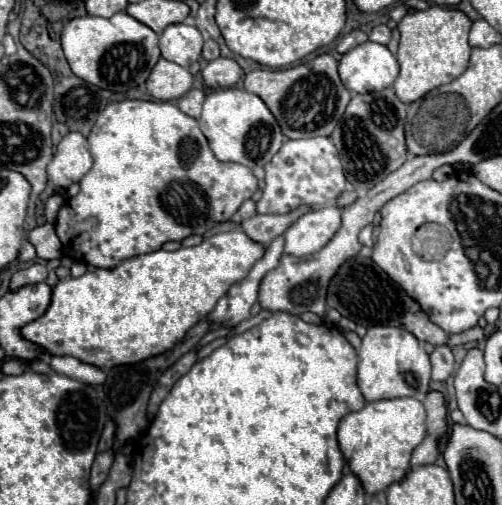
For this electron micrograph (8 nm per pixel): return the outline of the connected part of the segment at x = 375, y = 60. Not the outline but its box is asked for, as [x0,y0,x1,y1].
[339,42,397,94]

